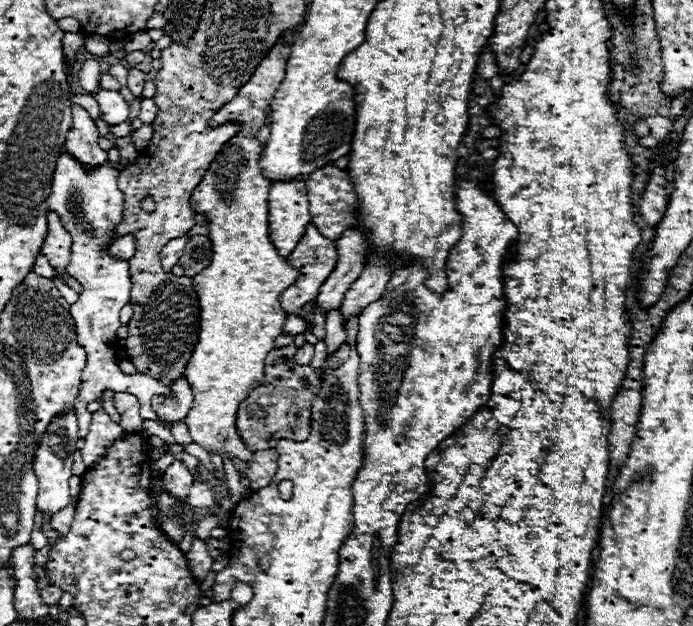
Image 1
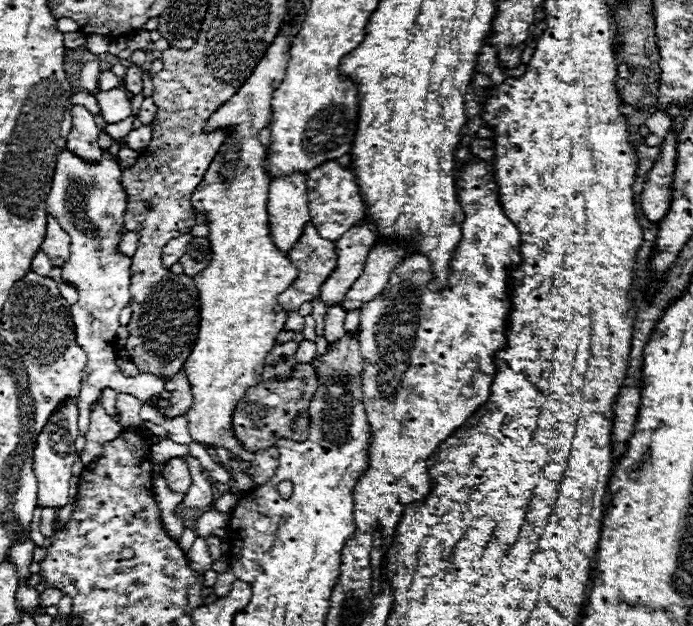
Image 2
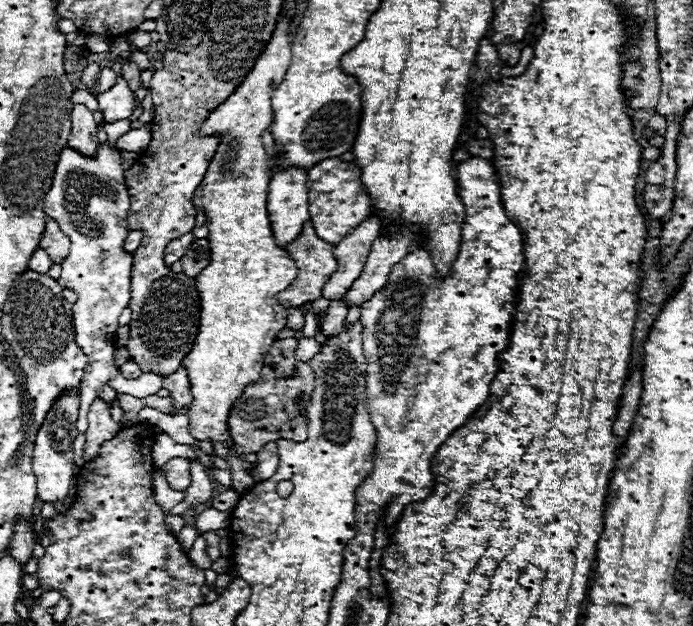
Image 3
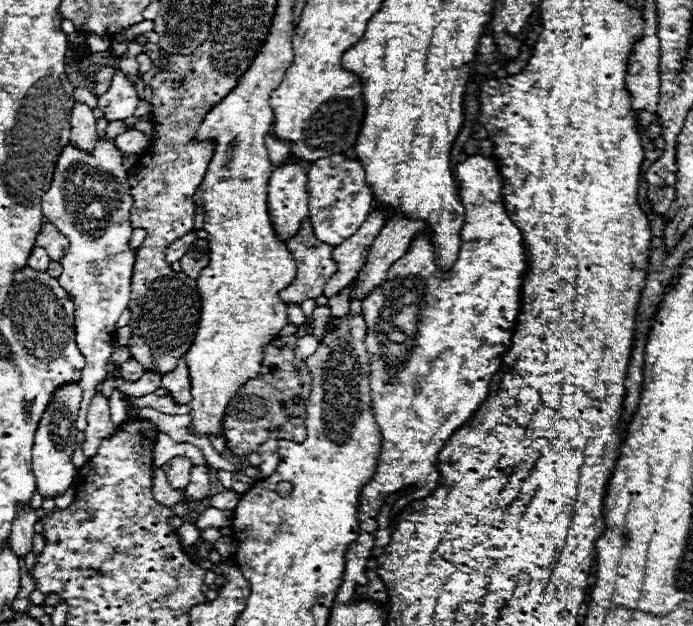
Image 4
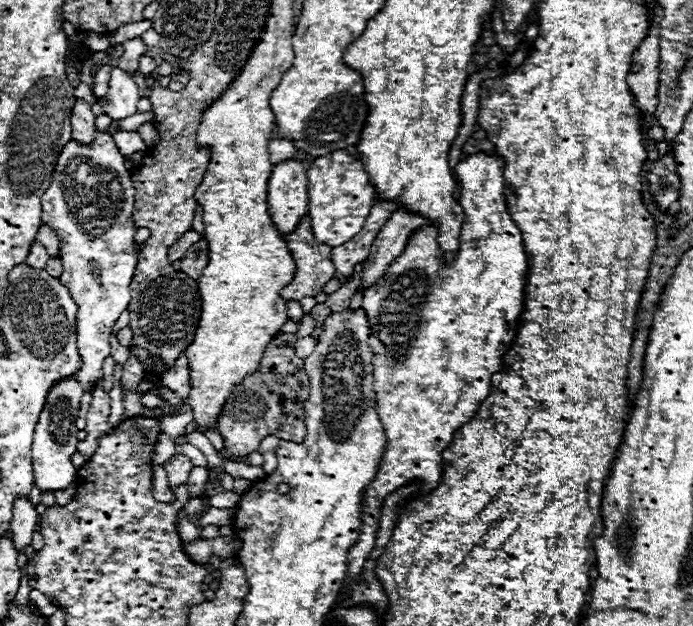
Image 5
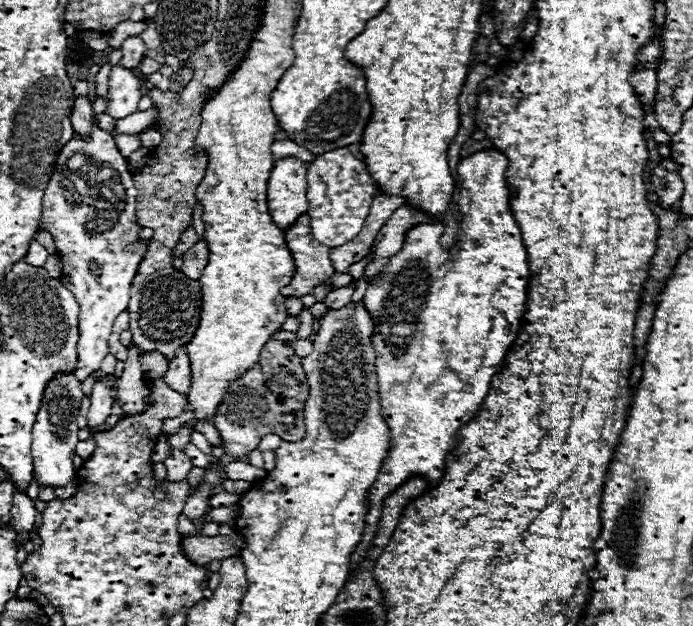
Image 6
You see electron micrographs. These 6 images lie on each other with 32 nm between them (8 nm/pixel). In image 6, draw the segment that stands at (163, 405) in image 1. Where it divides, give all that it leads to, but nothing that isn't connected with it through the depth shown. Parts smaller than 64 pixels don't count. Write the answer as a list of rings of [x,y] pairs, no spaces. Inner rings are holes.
[[[180,348],[176,356],[170,360],[170,368],[166,372],[166,384],[182,394],[188,394],[190,388],[190,360],[186,356],[186,348]]]

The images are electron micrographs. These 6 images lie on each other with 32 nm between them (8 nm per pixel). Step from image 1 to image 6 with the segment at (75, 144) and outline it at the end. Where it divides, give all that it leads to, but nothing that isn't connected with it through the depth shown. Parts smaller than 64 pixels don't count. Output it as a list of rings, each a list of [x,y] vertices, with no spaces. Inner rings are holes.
[[[78,96],[72,108],[72,128],[74,132],[88,136],[92,128],[92,102],[86,96]]]

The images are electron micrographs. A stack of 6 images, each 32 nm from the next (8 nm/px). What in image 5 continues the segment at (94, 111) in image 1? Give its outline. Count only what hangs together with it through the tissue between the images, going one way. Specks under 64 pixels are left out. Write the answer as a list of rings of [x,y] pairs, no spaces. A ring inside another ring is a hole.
[[[80,82],[80,84],[74,88],[74,96],[76,96],[76,98],[84,98],[90,106],[96,102],[96,96],[92,94],[92,90],[90,90],[90,86],[88,86],[86,82]]]

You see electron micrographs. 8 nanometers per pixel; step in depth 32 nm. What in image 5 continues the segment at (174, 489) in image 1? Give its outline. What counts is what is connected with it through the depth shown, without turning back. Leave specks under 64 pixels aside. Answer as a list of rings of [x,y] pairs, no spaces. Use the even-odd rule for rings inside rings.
[[[174,454],[170,460],[164,462],[164,468],[168,472],[168,482],[170,484],[182,484],[188,480],[188,472],[192,470],[192,462],[184,454]]]

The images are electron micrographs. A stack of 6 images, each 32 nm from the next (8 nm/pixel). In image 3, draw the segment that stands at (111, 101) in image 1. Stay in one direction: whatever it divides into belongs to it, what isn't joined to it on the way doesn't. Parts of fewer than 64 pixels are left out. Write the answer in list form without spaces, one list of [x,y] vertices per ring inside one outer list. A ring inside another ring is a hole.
[[[116,76],[114,86],[104,94],[96,94],[96,98],[98,98],[100,112],[104,114],[106,122],[126,120],[132,116],[132,112],[136,108],[136,104],[134,104],[136,94],[130,90],[128,82],[122,76]]]

